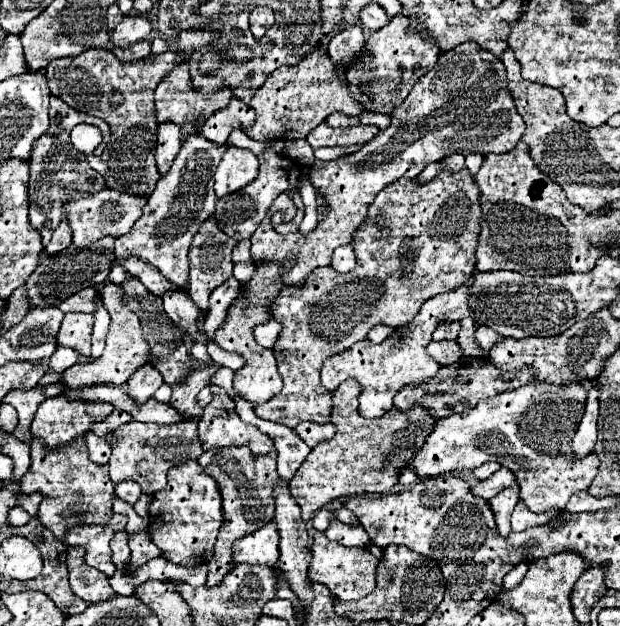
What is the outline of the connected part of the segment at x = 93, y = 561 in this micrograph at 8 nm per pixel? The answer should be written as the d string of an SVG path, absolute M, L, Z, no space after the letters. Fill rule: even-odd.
M113 515L107 525L77 525L67 531L67 545L81 545L85 547L85 563L89 567L99 569L107 577L113 577L117 567L111 561L111 549L109 541L117 531L123 531L127 525L125 515Z

